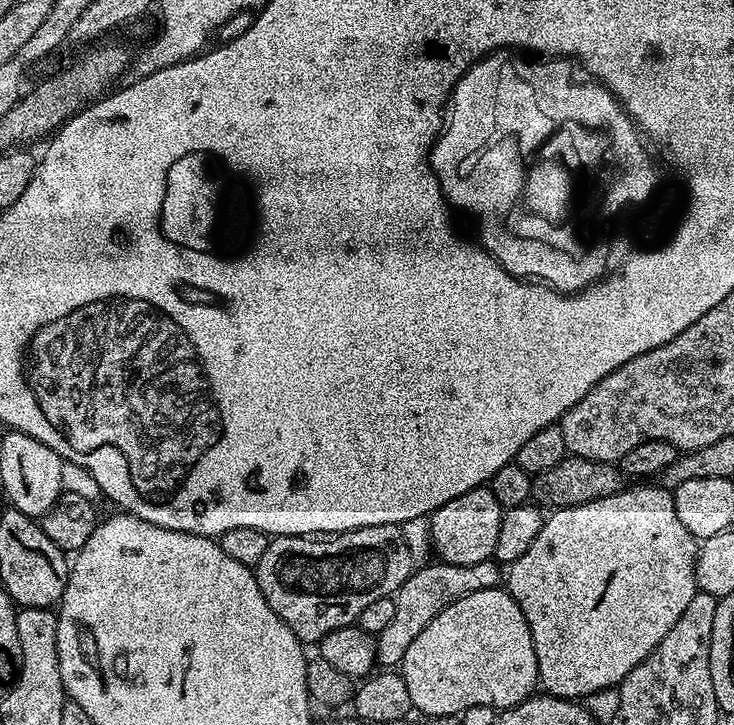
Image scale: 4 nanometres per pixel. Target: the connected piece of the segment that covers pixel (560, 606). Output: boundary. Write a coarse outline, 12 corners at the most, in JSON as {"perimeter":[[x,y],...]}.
{"perimeter":[[663,486],[555,509],[506,591],[545,693],[616,688],[698,541]]}

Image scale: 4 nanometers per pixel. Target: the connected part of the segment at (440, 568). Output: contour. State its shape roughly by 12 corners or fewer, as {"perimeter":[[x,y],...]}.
{"perimeter":[[495,559],[417,567],[394,594],[376,659],[397,667],[446,606],[501,587]]}

